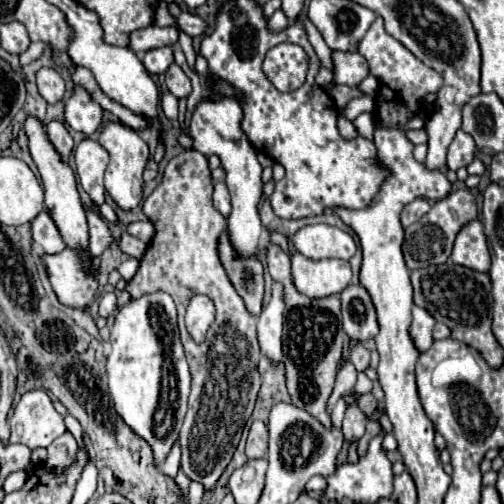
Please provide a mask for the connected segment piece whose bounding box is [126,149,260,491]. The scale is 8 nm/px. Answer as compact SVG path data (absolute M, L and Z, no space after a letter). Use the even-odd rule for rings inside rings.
M188 149L168 161L160 185L142 205L146 217L156 221L156 235L140 261L138 273L126 287L132 299L154 291L164 291L172 295L178 307L180 337L192 373L188 413L178 441L182 449L180 469L192 481L202 483L206 491L214 491L216 481L232 461L260 389L256 317L248 313L220 261L218 239L226 229L226 219L214 209L212 191L214 183L210 177L208 159L202 153ZM196 293L208 295L216 307L216 319L202 343L194 343L184 325L186 307L190 297Z

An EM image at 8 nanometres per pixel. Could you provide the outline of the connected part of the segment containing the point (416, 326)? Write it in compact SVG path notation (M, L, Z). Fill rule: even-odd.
M414 307L412 309L412 325L408 329L412 341L414 341L414 347L424 353L430 349L432 345L432 329L434 329L434 319L432 315L426 311L426 309L420 309L420 307Z

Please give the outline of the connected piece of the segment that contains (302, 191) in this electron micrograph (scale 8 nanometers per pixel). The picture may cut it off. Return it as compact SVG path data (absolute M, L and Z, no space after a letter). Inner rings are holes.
M240 1L236 13L218 13L216 27L202 39L200 53L208 59L208 69L216 79L244 93L240 107L244 111L242 131L248 141L256 151L268 155L286 169L284 179L276 183L276 191L270 197L272 209L278 217L314 217L332 207L364 209L372 201L376 189L380 189L380 181L384 181L384 169L376 165L376 147L364 137L348 141L338 133L338 107L330 93L314 81L314 75L320 69L320 59L316 57L300 21L290 23L280 33L272 33L266 29L262 7L256 9L252 1ZM284 41L296 43L308 53L306 81L290 93L278 91L262 73L266 51Z

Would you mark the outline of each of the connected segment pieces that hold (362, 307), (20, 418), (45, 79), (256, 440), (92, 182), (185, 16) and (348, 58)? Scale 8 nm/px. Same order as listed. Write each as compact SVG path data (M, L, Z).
M348 285L340 293L344 331L350 339L366 341L376 337L376 311L368 291L362 285Z
M28 391L14 409L10 431L10 443L24 443L30 449L48 447L64 433L64 417L54 409L46 391Z
M42 67L36 73L36 85L40 95L48 101L48 103L56 103L62 101L64 97L64 79L60 77L60 73L56 73L50 67Z
M254 421L246 441L248 459L264 459L268 451L268 427L262 421Z
M84 139L74 149L74 161L76 161L76 175L80 179L82 189L90 195L90 199L100 205L104 203L104 171L108 167L108 153L106 149L94 141Z
M170 3L170 11L172 15L178 19L178 25L192 37L198 37L198 35L204 35L206 33L206 23L204 19L200 19L198 15L192 15L192 13L186 13L186 11L180 11L180 7L176 3Z
M332 51L332 65L332 81L336 85L358 85L364 77L368 77L368 63L356 51Z

